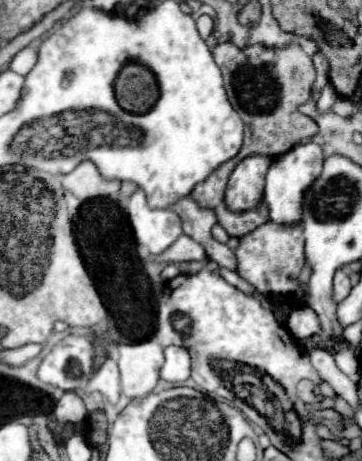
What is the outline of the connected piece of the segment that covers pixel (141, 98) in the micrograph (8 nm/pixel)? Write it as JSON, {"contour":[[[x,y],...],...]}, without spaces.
{"contour":[[[129,63],[117,75],[115,95],[125,111],[149,111],[159,99],[159,85],[149,67]]]}

